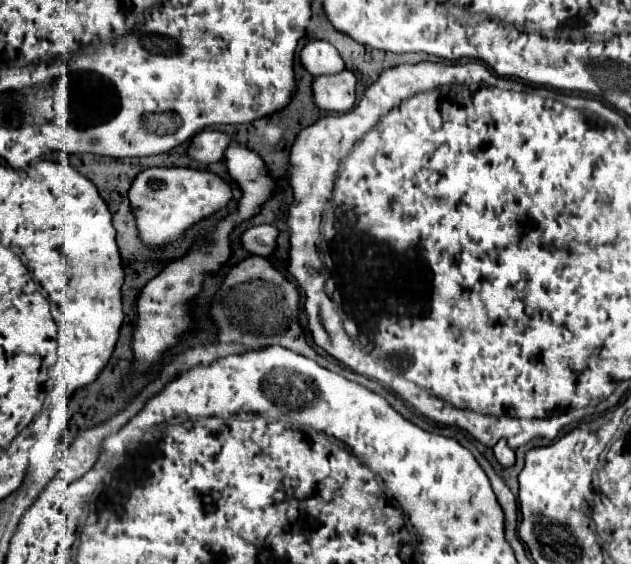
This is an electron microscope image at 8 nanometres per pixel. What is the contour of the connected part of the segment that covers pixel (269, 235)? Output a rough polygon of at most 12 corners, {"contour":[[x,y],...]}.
{"contour":[[257,225],[243,233],[251,253],[267,257],[277,249],[277,227]]}

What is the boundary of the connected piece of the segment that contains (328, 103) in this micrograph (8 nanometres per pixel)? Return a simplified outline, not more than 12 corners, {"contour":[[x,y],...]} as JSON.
{"contour":[[351,71],[315,77],[315,105],[345,113],[355,105]]}

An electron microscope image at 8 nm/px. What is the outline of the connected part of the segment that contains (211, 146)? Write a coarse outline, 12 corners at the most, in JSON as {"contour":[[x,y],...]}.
{"contour":[[221,131],[193,137],[189,157],[209,165],[223,159],[233,137]]}

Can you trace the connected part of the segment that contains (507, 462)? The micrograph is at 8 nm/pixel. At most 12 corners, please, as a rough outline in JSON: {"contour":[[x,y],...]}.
{"contour":[[501,439],[493,453],[503,467],[515,463],[515,451]]}

